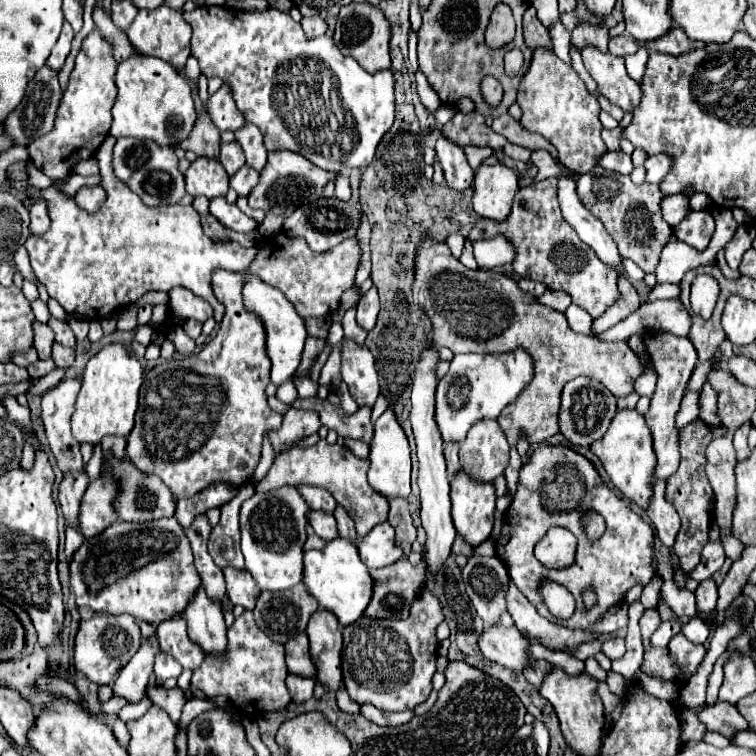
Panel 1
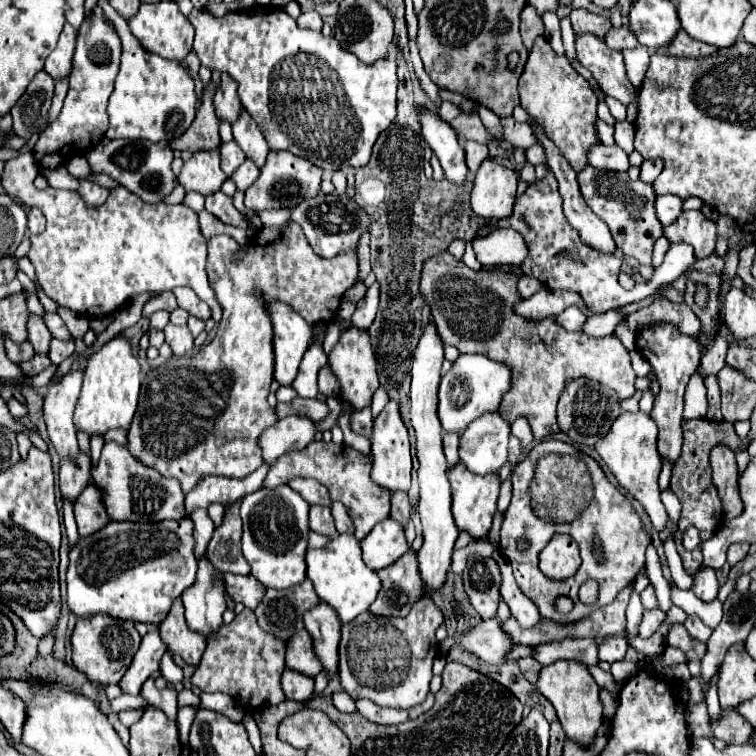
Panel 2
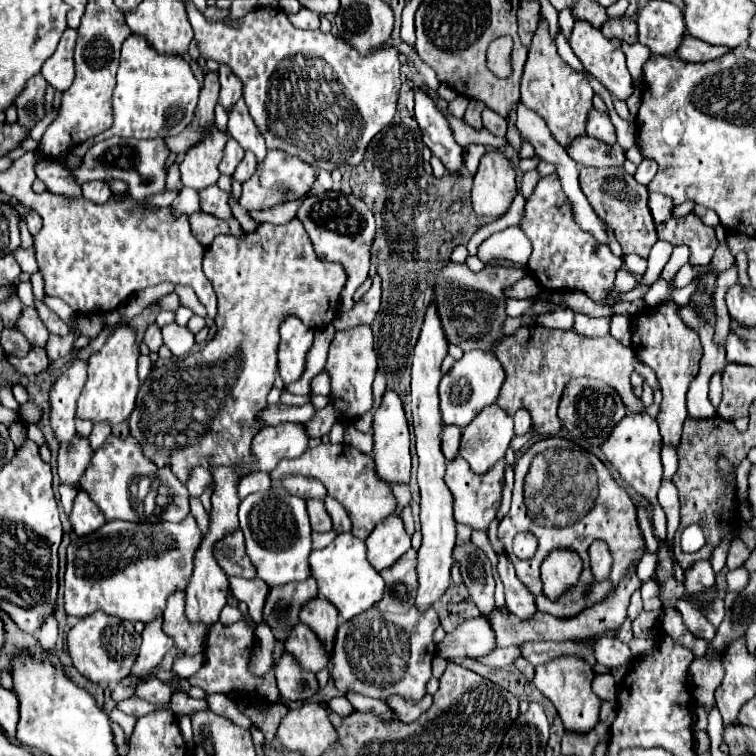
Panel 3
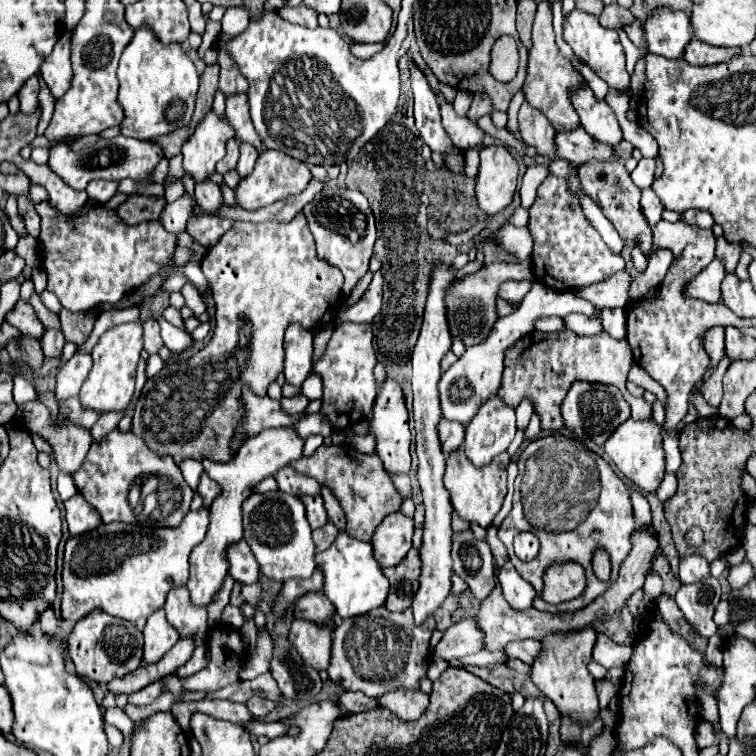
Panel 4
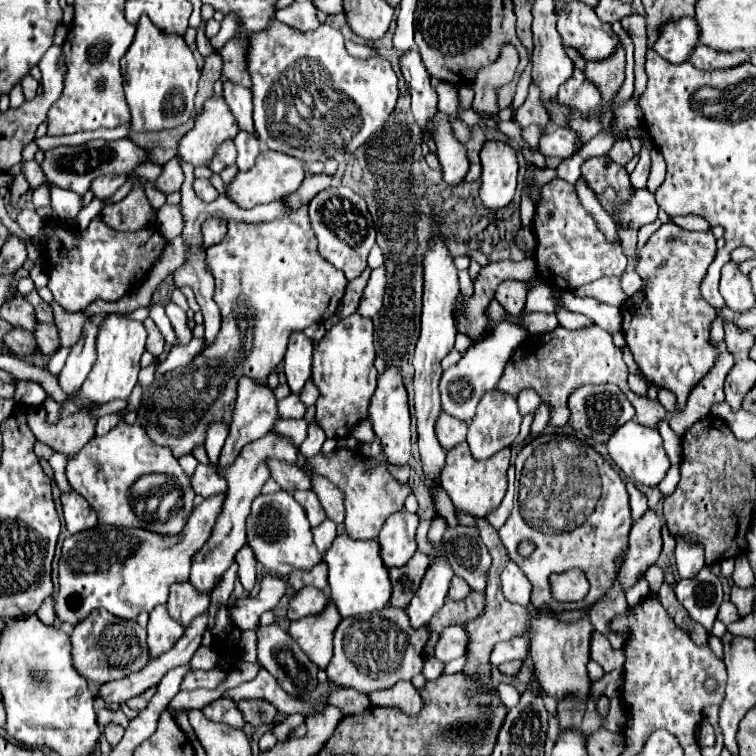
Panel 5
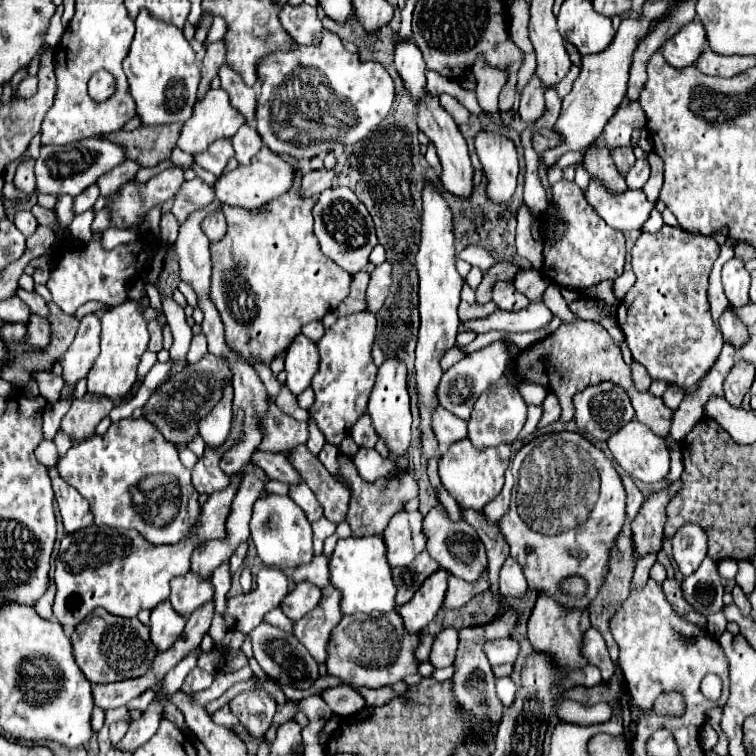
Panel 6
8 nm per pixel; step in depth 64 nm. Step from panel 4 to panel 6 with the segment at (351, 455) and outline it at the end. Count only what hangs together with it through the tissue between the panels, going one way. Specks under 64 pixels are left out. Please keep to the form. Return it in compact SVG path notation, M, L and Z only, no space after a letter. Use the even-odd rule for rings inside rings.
M340 454L338 456L338 474L340 478L344 480L344 484L348 486L350 490L350 504L348 504L348 514L346 514L346 522L350 524L350 530L352 530L352 536L354 538L360 538L360 536L376 536L384 530L384 526L388 524L388 520L404 510L404 504L410 500L410 498L416 498L418 496L418 484L416 480L406 474L406 476L400 476L400 478L392 478L392 482L388 482L388 486L384 486L384 478L378 478L374 482L366 482L360 478L354 462L350 456L346 454Z

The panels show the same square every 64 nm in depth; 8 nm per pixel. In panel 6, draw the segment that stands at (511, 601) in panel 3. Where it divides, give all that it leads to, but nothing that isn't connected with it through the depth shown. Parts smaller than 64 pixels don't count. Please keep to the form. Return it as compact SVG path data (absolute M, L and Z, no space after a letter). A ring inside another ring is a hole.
M508 558L500 570L500 592L510 598L522 598L528 592L528 582L516 560Z

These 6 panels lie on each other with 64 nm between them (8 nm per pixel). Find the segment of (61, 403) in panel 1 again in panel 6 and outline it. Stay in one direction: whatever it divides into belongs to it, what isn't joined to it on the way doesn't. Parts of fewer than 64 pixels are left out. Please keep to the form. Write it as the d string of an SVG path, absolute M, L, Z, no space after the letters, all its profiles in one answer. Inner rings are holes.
M88 314L80 320L78 334L64 354L62 378L68 386L74 386L78 380L86 378L100 350L100 320L96 314Z

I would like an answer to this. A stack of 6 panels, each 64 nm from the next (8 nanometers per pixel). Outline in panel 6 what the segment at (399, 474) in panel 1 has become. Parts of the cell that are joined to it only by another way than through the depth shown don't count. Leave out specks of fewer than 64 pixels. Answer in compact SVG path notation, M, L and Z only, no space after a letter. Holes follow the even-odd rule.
M388 358L378 368L376 386L374 386L370 402L368 402L368 414L372 418L372 426L374 426L376 434L386 442L390 454L394 458L400 458L400 454L406 454L408 446L410 446L412 416L410 416L410 396L406 390L406 366L400 360Z

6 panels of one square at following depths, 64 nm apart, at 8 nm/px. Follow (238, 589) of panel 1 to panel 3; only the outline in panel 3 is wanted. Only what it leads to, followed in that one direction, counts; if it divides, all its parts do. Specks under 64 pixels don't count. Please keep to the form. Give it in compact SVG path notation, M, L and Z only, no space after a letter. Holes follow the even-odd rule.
M230 578L230 592L234 594L236 600L244 602L248 606L248 614L252 616L252 620L256 620L258 624L262 622L262 606L268 594L268 586L265 582L260 582L260 578Z

